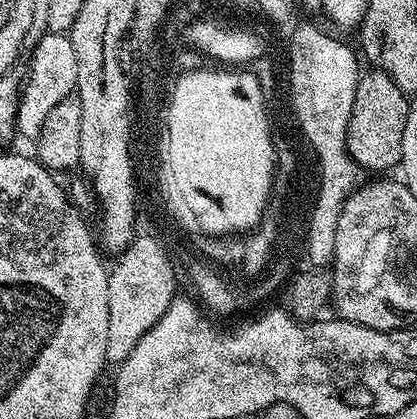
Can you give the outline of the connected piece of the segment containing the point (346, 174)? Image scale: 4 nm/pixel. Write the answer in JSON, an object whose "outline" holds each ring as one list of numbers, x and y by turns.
{"outline":[[299,23,295,34,288,42,290,48,290,70,288,69,288,100,293,106,293,119,298,125,301,138,310,143,312,151,318,155,318,168,322,171,322,185,318,188,318,201,312,205,312,215,305,229,306,256,310,259,309,267,314,270,326,270,334,259,334,243,336,242,336,226,338,215,350,193,359,187,364,180,364,170,350,157,346,150,348,122,352,118,352,102,356,98,356,86,360,75,359,57,342,40,333,40,326,32,320,32,316,25]]}

